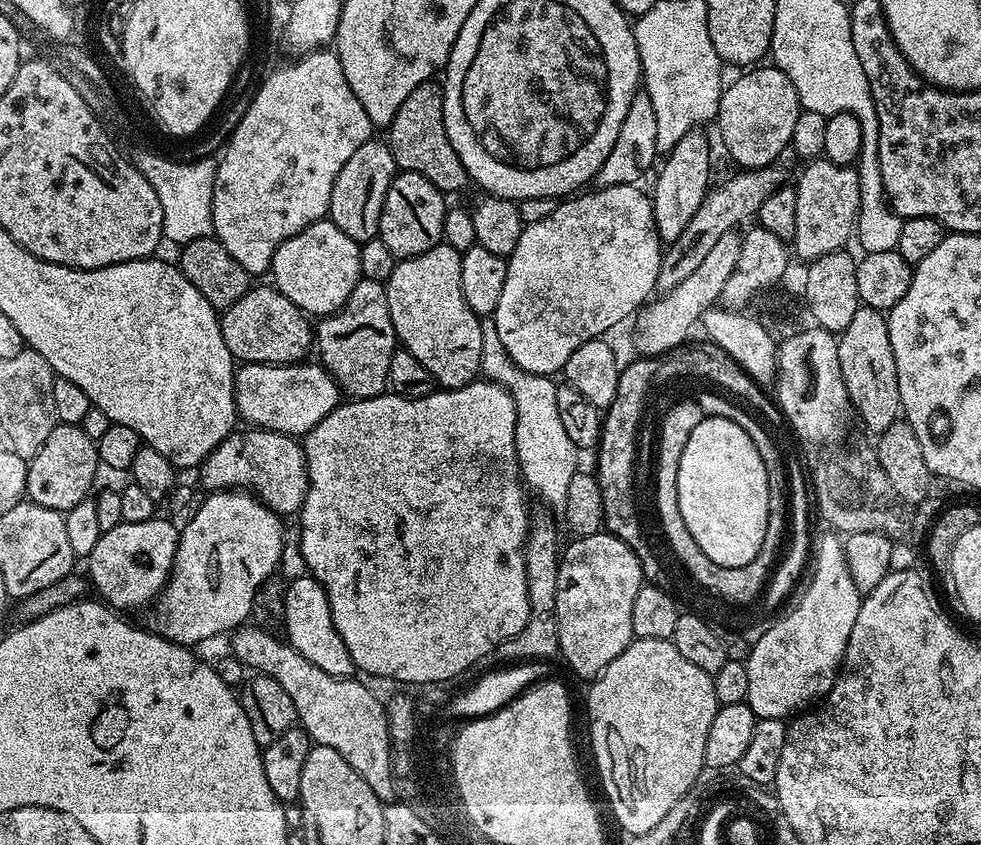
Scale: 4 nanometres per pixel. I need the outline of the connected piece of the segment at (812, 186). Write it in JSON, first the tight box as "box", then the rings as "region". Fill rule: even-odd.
{"box":[790,158,862,252],"region":[[[817,158],[803,165],[804,173],[800,181],[794,184],[796,197],[798,198],[798,218],[796,219],[796,234],[792,237],[790,244],[793,249],[804,252],[808,248],[808,236],[816,244],[828,240],[827,251],[838,252],[845,247],[847,240],[851,241],[856,226],[856,214],[860,211],[862,197],[860,197],[860,176],[851,164],[835,164],[823,158]]]}

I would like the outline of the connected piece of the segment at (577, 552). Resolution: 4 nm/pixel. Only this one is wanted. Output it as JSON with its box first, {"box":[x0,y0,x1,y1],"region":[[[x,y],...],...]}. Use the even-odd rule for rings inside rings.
{"box":[556,530,646,678],"region":[[[607,530],[581,536],[571,541],[573,544],[563,549],[558,570],[558,590],[556,591],[556,625],[558,626],[559,655],[580,676],[595,678],[604,671],[622,650],[632,645],[632,623],[634,594],[646,583],[642,566],[626,542]]]}

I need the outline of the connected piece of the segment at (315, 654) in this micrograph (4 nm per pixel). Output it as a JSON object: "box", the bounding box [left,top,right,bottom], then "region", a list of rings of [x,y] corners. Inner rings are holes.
{"box":[284,574,357,677],"region":[[[310,574],[291,581],[285,587],[286,618],[284,619],[284,632],[287,643],[291,644],[302,658],[314,662],[318,670],[326,670],[331,676],[351,677],[357,671],[357,666],[350,658],[350,650],[346,650],[346,642],[338,634],[334,626],[334,618],[330,610],[330,602],[323,584],[316,581]]]}

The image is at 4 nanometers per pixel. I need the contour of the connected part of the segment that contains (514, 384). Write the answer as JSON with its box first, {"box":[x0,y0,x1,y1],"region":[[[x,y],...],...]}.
{"box":[480,319,566,514],"region":[[[481,319],[482,358],[480,372],[483,379],[494,380],[514,398],[516,411],[516,457],[523,483],[540,496],[556,514],[563,513],[566,506],[566,431],[558,414],[557,381],[551,376],[539,376],[522,370],[506,354],[506,346],[498,339],[495,319]]]}

